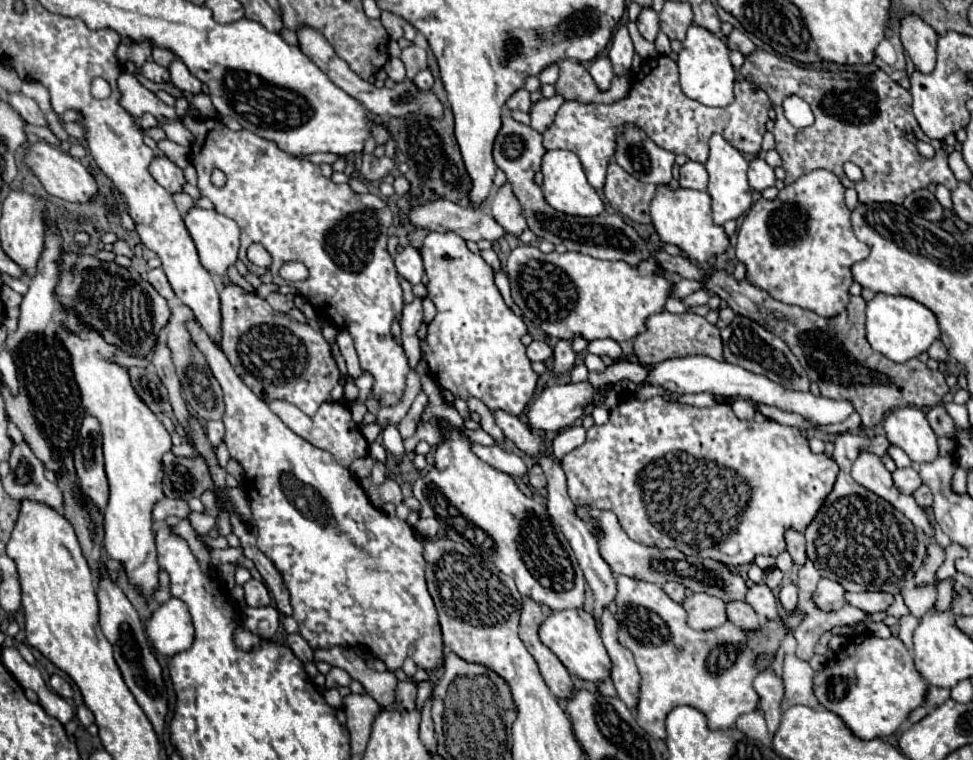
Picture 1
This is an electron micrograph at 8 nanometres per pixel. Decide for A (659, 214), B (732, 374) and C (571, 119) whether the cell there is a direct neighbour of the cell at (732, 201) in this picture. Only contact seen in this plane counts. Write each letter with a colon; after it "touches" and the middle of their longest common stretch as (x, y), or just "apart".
A: touches (712, 210)
B: apart
C: touches (726, 141)

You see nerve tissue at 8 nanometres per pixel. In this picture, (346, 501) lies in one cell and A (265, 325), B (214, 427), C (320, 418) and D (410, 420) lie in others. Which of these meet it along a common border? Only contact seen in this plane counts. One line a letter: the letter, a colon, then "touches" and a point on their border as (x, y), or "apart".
A: touches (239, 375)
B: touches (224, 429)
C: touches (304, 438)
D: apart

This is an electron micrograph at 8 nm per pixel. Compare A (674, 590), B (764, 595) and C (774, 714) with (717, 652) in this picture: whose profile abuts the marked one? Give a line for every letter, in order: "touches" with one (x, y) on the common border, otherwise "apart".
A: touches (669, 596)
B: touches (774, 619)
C: touches (753, 687)

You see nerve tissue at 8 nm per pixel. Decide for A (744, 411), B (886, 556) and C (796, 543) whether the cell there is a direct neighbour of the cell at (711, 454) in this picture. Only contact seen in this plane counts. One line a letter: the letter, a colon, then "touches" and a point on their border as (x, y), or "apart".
A: touches (737, 416)
B: touches (827, 495)
C: touches (785, 531)

